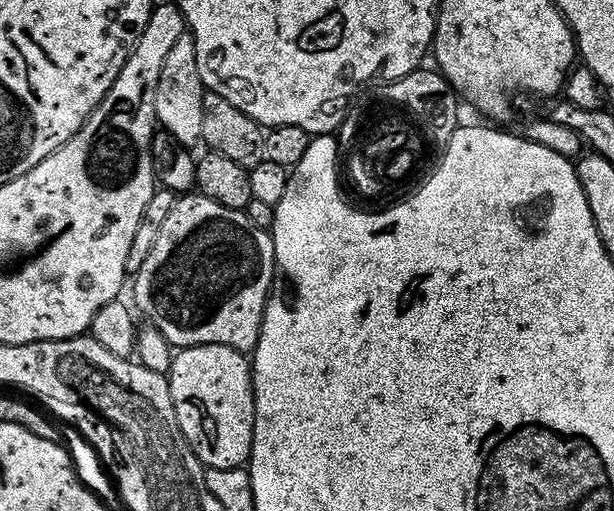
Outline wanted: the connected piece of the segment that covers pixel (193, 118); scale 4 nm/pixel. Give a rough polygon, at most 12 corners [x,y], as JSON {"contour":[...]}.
{"contour":[[191,34],[158,77],[156,121],[181,145],[201,142],[206,88]]}

